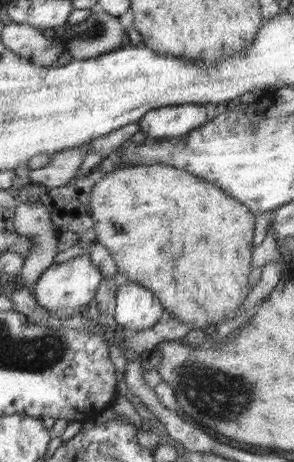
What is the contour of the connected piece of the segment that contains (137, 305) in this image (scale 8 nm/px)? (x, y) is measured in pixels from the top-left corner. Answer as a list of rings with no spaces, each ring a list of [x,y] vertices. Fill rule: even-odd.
[[[130,280],[115,294],[115,313],[119,329],[138,333],[154,327],[166,312],[151,290]]]

